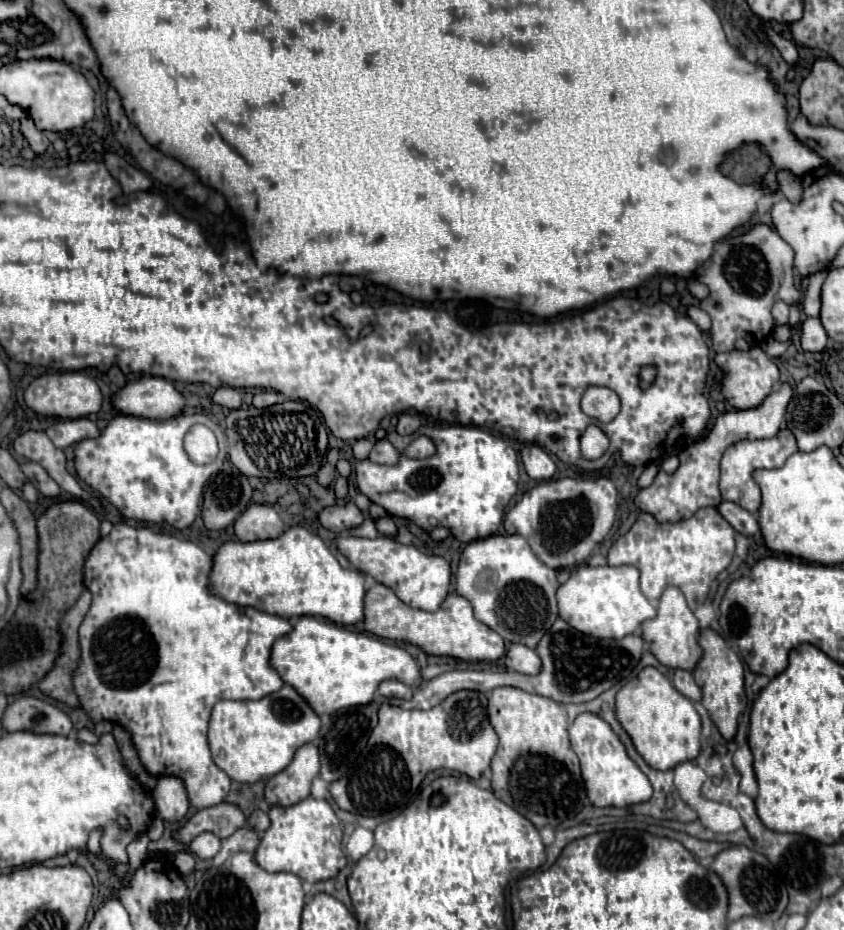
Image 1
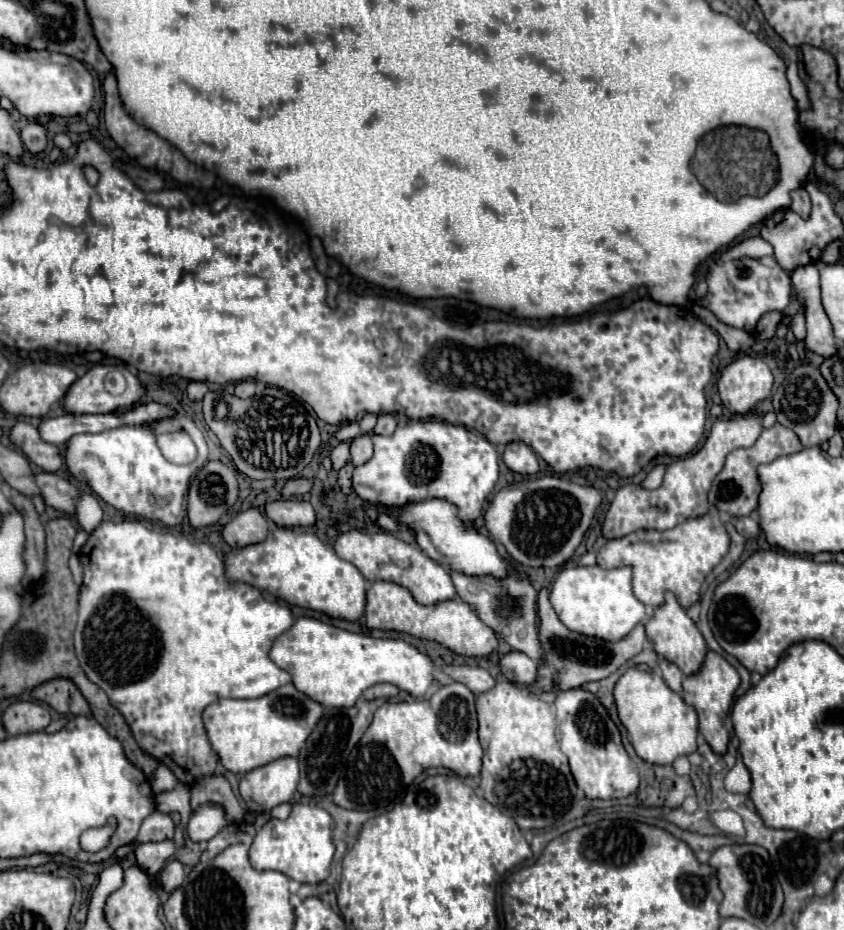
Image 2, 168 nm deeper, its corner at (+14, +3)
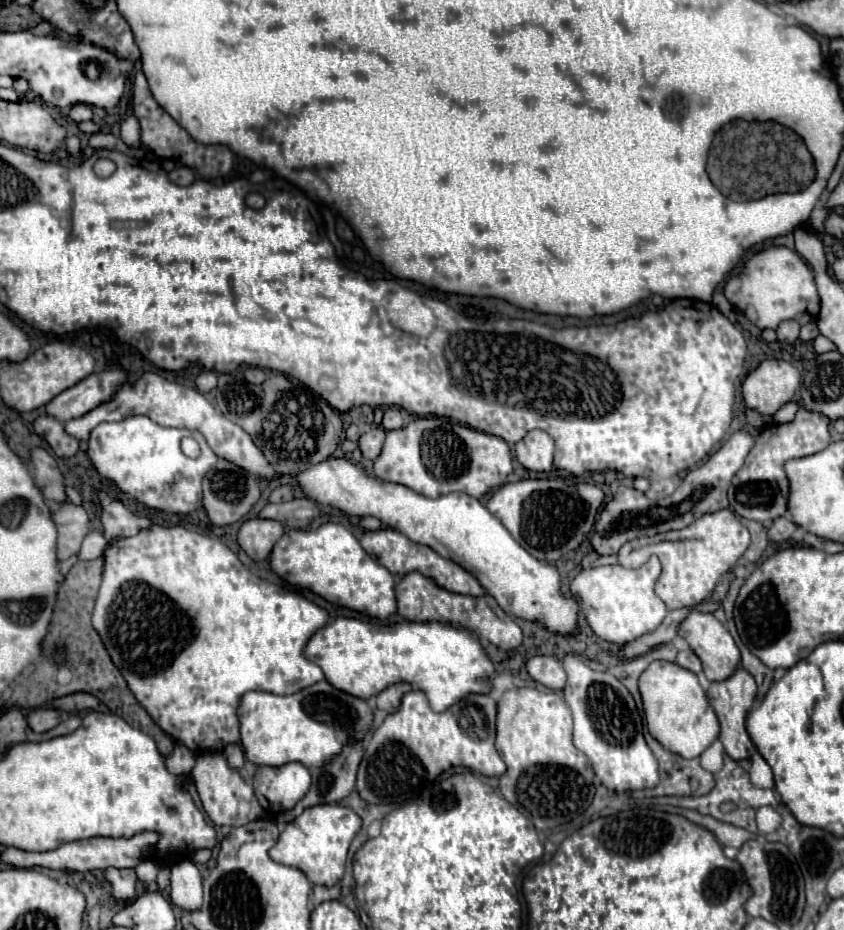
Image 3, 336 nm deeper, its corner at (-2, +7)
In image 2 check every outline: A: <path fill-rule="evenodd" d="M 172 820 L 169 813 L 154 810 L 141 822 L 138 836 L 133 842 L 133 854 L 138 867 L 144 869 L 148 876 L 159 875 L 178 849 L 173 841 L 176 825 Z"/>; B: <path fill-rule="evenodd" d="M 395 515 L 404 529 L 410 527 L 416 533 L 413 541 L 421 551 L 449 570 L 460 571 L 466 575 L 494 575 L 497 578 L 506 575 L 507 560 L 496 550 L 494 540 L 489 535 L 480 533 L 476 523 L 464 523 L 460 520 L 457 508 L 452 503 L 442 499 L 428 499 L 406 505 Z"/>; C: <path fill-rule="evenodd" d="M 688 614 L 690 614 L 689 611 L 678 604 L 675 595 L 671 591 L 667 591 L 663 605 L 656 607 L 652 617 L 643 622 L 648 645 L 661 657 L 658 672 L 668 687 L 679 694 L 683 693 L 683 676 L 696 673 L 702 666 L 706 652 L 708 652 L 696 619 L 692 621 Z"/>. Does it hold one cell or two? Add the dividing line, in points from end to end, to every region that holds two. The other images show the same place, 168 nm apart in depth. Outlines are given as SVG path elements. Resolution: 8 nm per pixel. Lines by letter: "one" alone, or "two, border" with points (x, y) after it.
A: two, border (172, 840), (153, 841), (135, 841)
B: one
C: two, border (661, 659), (664, 658), (673, 662), (683, 675)

